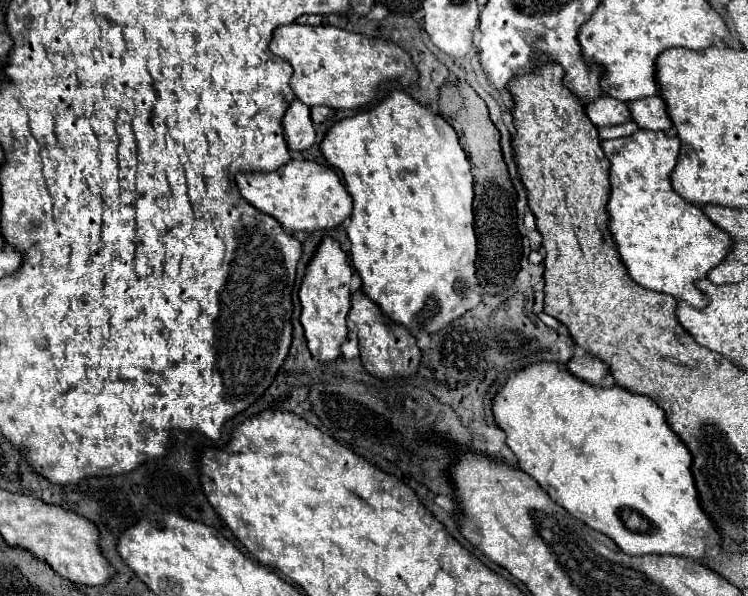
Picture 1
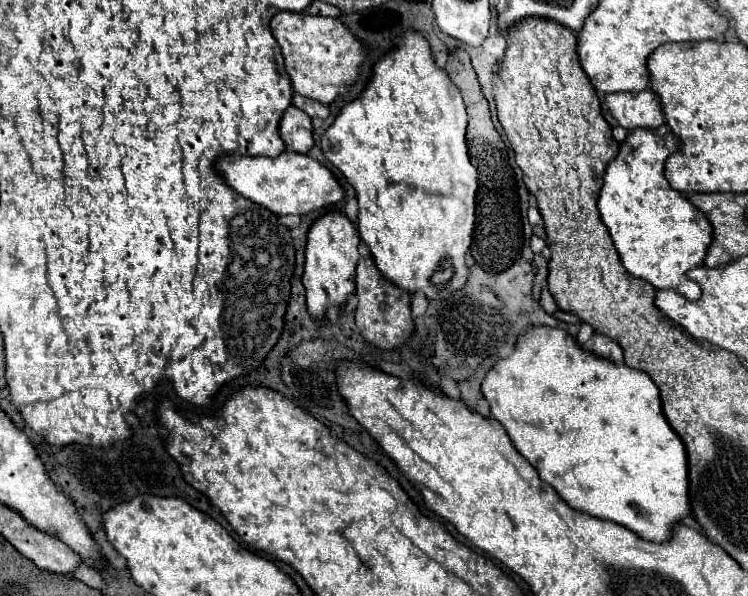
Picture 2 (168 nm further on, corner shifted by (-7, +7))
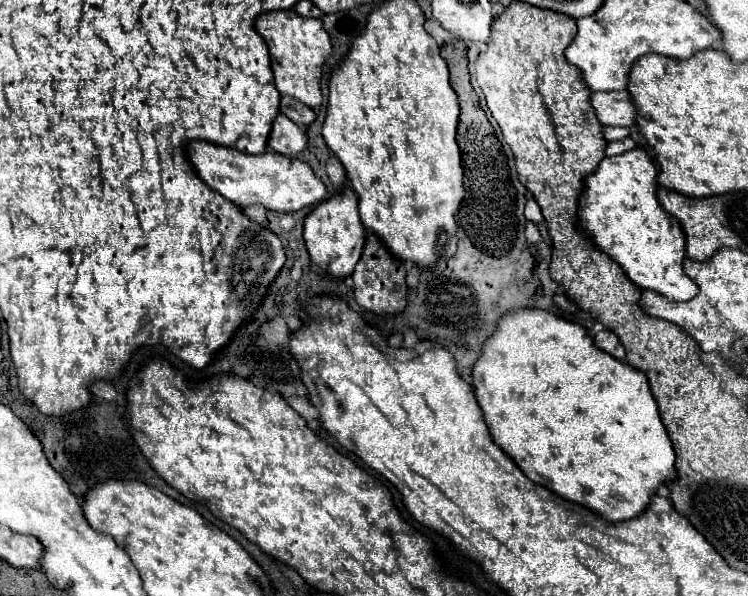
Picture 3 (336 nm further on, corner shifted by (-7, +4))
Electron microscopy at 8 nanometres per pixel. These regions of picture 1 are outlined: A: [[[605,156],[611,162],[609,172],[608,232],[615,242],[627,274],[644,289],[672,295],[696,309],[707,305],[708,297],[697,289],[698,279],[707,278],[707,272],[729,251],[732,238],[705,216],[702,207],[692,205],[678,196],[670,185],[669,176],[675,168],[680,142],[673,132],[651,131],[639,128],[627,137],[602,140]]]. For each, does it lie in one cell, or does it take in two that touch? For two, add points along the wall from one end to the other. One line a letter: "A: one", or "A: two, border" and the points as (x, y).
A: one

